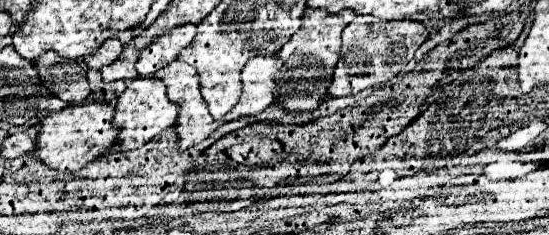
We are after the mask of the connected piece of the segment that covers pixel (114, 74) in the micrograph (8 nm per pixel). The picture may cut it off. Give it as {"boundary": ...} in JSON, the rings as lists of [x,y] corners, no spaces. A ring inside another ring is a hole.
{"boundary":[[[133,39],[131,43],[123,45],[121,57],[119,57],[113,65],[107,65],[105,69],[101,69],[103,81],[135,79],[135,77],[137,77],[135,61],[137,61],[137,57],[139,57],[139,47],[143,47],[143,39]]]}

